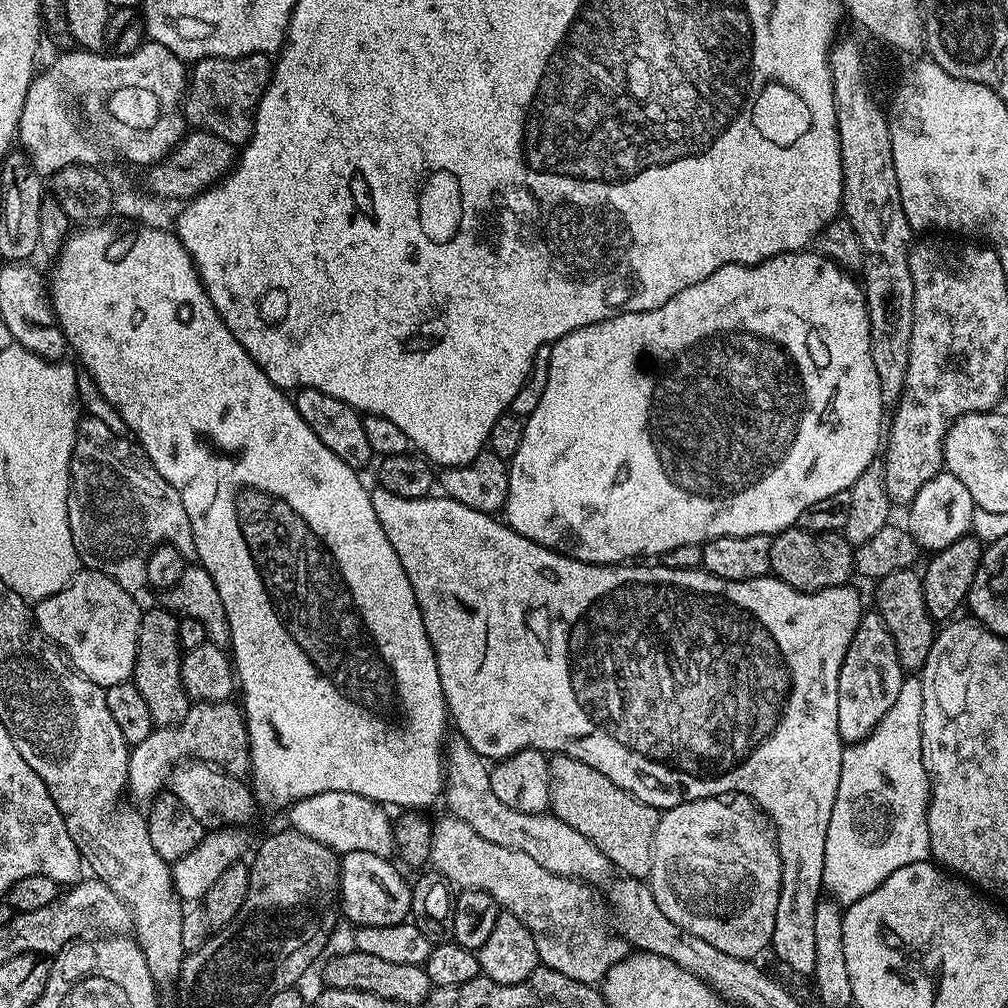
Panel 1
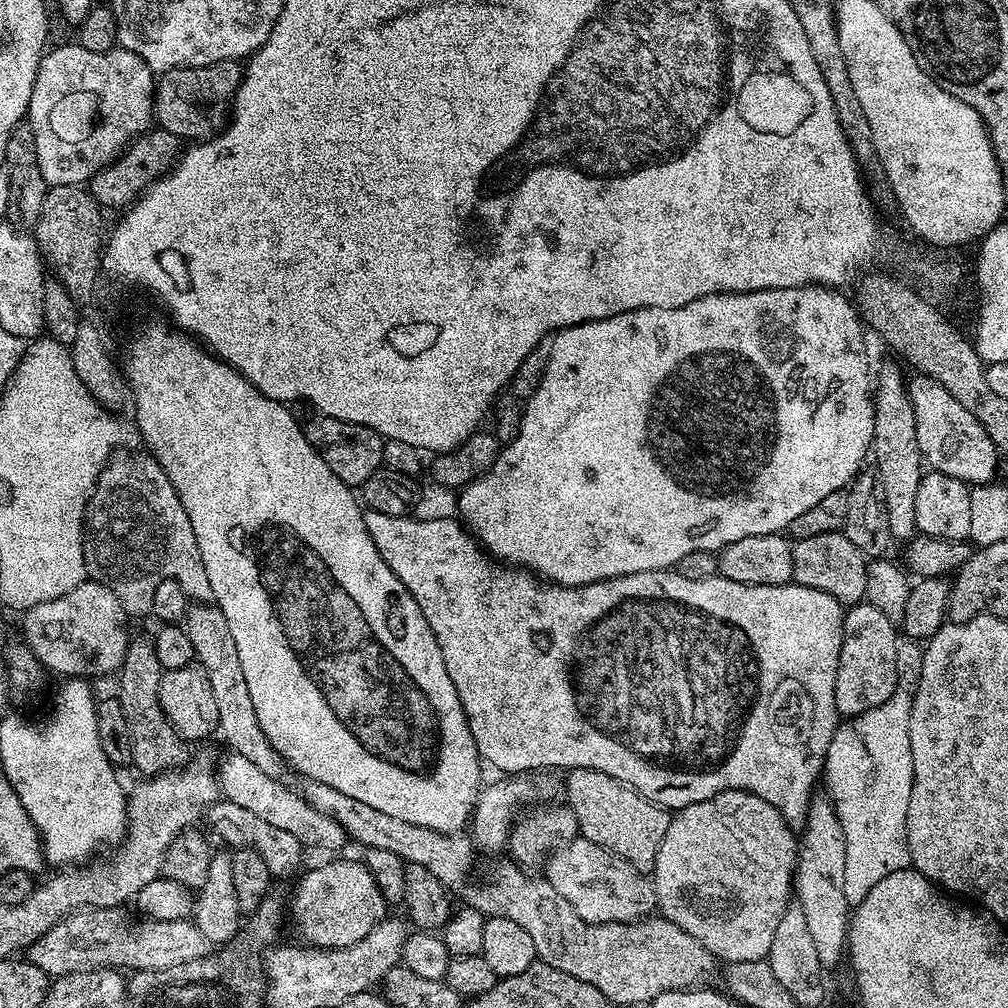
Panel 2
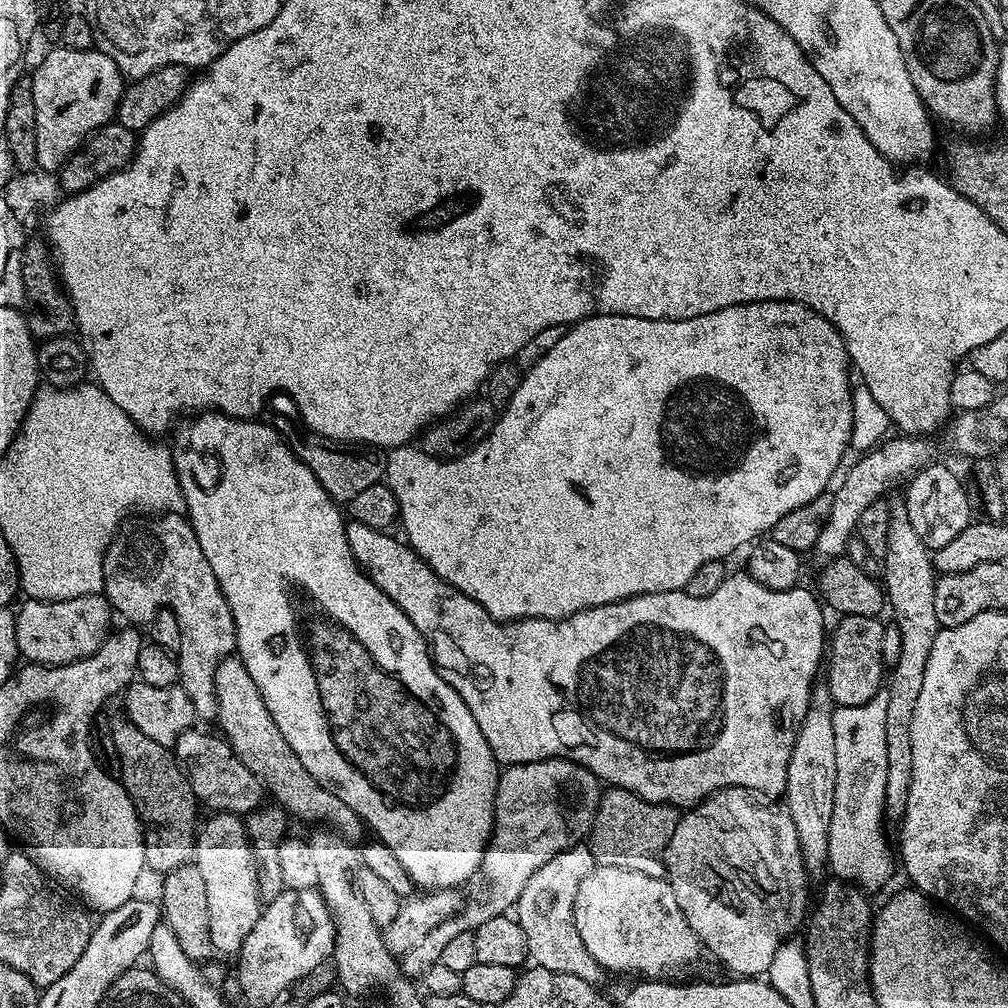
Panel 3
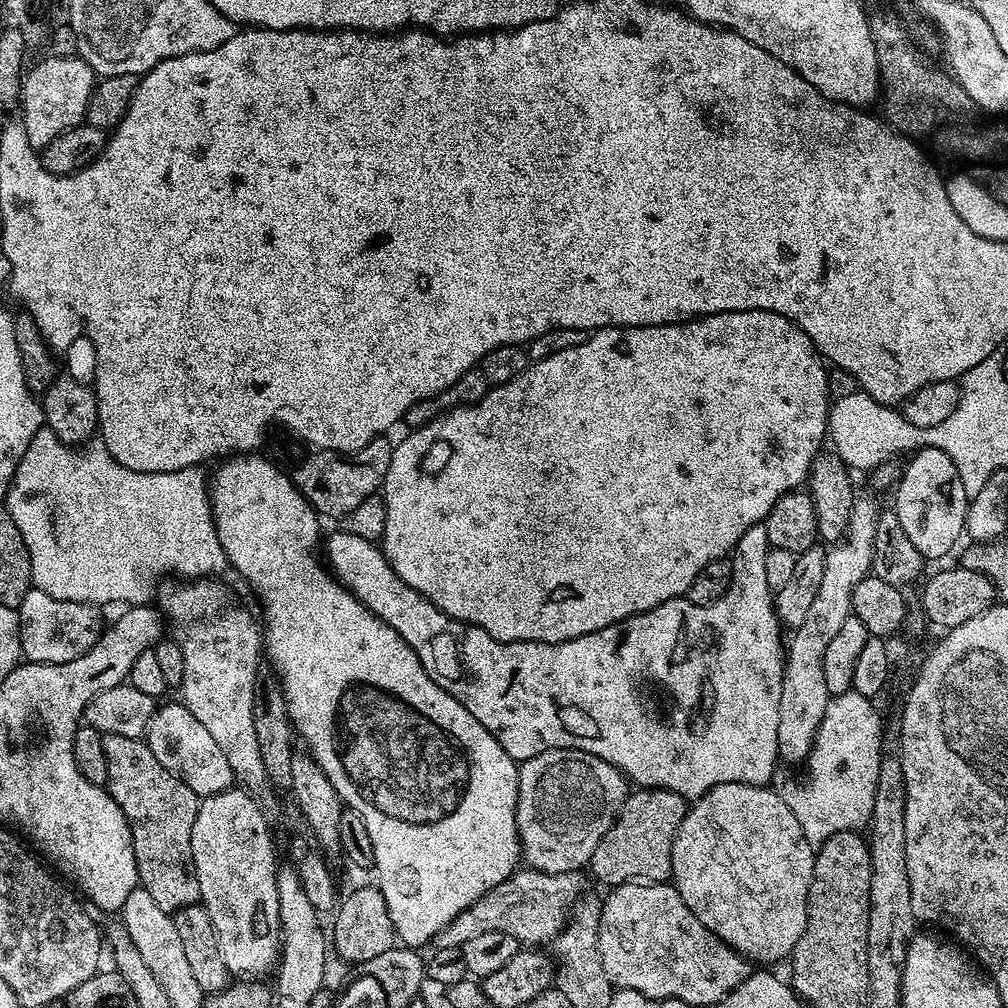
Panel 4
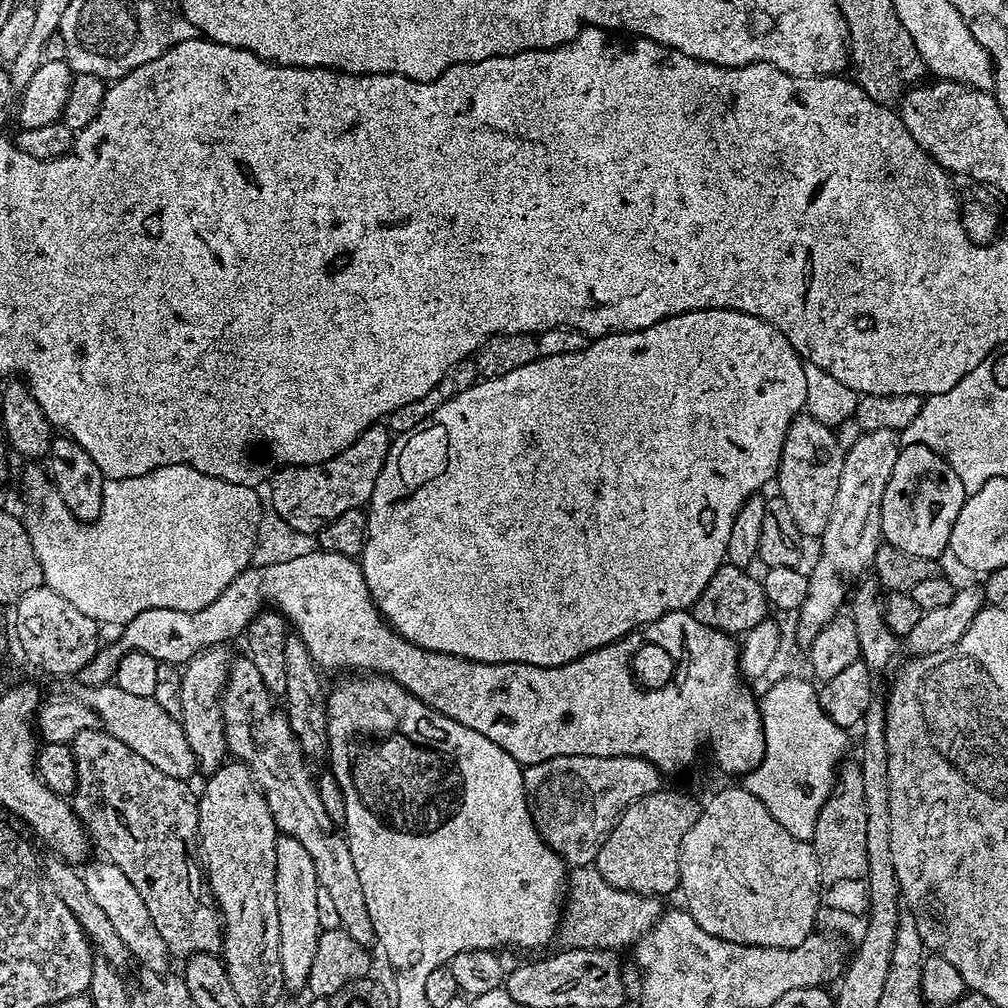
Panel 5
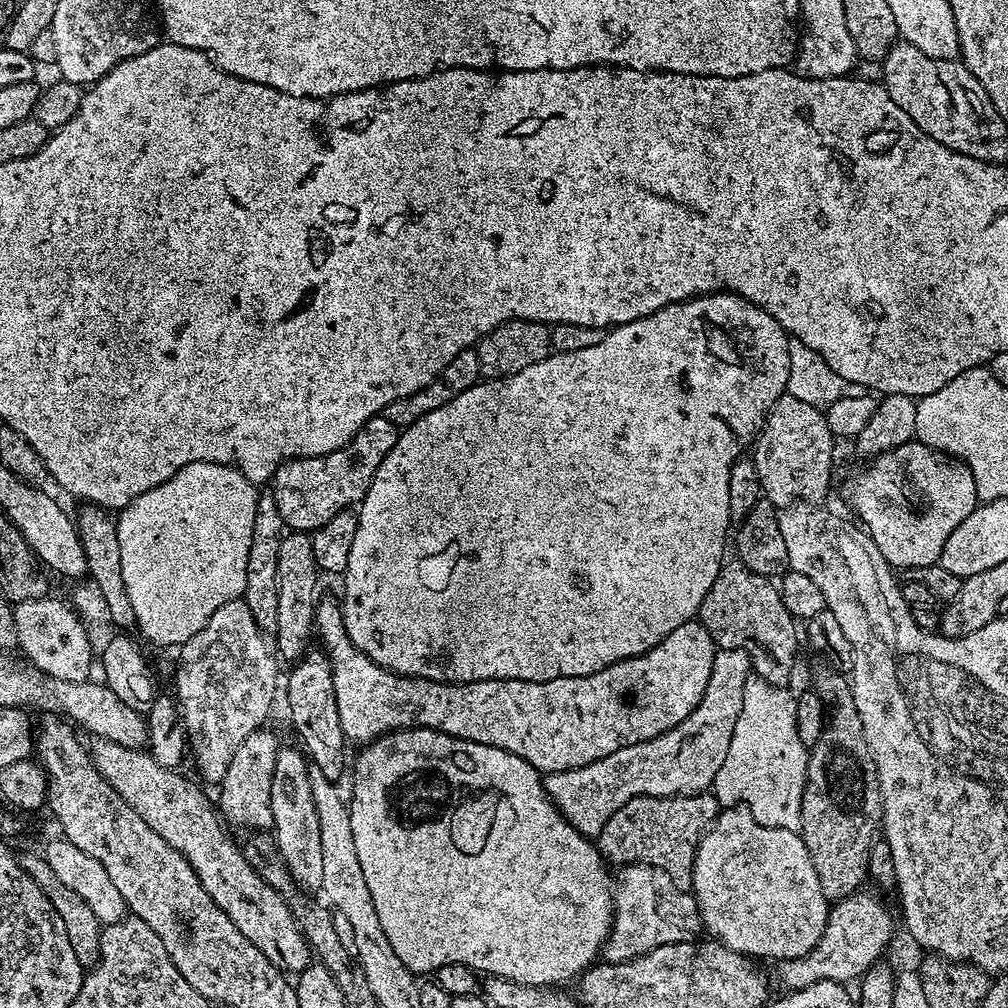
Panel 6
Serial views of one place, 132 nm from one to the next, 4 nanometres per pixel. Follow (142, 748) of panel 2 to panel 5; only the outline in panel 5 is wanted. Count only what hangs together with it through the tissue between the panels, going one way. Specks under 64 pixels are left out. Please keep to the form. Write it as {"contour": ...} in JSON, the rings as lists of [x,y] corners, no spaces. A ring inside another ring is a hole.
{"contour":[[[94,728],[82,730],[82,734],[71,740],[70,747],[76,767],[74,808],[80,822],[91,843],[100,844],[101,850],[108,855],[105,856],[107,863],[118,866],[118,870],[130,878],[130,886],[134,886],[142,902],[146,902],[154,930],[162,934],[162,942],[166,942],[169,953],[179,958],[187,958],[193,952],[219,953],[222,948],[222,924],[218,919],[218,909],[201,869],[192,868],[192,860],[188,857],[188,847],[191,844],[193,847],[198,836],[196,827],[200,806],[197,793],[192,793],[185,781],[162,774],[158,766],[150,766],[142,754],[134,754],[126,742],[106,731]]]}

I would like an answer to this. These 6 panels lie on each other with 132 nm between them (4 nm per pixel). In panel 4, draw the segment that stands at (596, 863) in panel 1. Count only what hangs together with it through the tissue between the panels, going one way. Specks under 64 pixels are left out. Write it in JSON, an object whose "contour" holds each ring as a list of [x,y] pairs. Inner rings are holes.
{"contour":[[[629,882],[626,884],[615,885],[612,892],[604,900],[604,905],[600,908],[600,921],[594,924],[596,933],[596,954],[599,959],[602,970],[606,970],[606,978],[617,989],[638,990],[638,994],[647,996],[650,1000],[680,999],[682,1002],[692,1003],[695,1006],[707,1006],[710,1003],[717,1003],[728,992],[734,991],[744,979],[749,976],[750,964],[744,957],[739,956],[735,950],[728,944],[723,944],[721,940],[716,939],[711,932],[694,918],[694,914],[682,902],[678,890],[668,882]]]}

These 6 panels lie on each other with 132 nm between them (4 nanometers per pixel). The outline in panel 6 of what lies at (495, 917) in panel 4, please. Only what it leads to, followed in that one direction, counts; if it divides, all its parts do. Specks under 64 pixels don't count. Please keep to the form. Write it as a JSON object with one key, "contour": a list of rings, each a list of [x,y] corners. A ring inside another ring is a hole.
{"contour":[[[626,864],[623,865],[619,869],[620,872],[620,880],[618,876],[618,883],[614,888],[614,907],[612,910],[612,928],[608,932],[608,941],[604,943],[604,947],[602,949],[602,956],[607,963],[610,964],[627,964],[629,960],[635,958],[635,956],[645,956],[648,952],[652,951],[652,949],[657,948],[659,944],[667,944],[669,943],[670,936],[668,936],[668,924],[672,928],[680,928],[684,923],[687,922],[688,916],[684,912],[680,912],[683,910],[687,904],[691,905],[693,903],[694,897],[691,892],[683,892],[682,890],[678,890],[674,887],[673,884],[668,882],[668,876],[663,872],[660,868],[655,868],[654,866],[650,866],[649,864]]]}

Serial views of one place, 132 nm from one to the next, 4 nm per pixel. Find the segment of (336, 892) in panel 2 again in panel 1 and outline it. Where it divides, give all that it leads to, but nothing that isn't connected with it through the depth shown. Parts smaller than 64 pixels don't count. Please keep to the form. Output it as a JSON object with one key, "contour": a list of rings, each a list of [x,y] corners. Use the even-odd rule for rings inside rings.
{"contour":[[[362,850],[346,852],[340,856],[340,902],[339,907],[355,923],[364,927],[394,927],[409,919],[412,910],[412,890],[409,881],[404,881],[405,873],[391,859],[378,854],[366,854]]]}

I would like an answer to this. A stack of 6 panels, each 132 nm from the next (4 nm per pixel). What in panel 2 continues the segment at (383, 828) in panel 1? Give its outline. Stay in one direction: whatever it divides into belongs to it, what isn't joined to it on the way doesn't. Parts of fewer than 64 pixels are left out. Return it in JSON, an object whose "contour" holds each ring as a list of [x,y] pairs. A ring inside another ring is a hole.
{"contour":[[[232,752],[221,762],[218,788],[223,799],[242,806],[242,810],[250,810],[250,814],[270,822],[270,826],[278,826],[278,830],[294,834],[305,849],[340,848],[346,843],[344,827],[338,821],[314,810],[314,806],[310,806],[299,791],[292,789],[291,792],[281,779],[275,780],[270,778],[270,774],[262,774],[262,770],[258,770],[254,762],[242,758],[242,754]]]}

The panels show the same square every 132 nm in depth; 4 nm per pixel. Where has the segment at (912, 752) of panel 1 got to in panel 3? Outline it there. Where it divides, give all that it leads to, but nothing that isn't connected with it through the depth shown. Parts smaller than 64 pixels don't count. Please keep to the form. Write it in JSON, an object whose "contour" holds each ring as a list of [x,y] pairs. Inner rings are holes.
{"contour":[[[881,690],[862,706],[849,708],[837,707],[832,713],[834,722],[834,754],[838,762],[836,789],[834,790],[834,818],[830,822],[830,850],[828,851],[828,868],[833,877],[847,880],[861,889],[880,888],[892,876],[894,852],[888,849],[888,840],[884,837],[886,813],[886,702],[887,691]]]}

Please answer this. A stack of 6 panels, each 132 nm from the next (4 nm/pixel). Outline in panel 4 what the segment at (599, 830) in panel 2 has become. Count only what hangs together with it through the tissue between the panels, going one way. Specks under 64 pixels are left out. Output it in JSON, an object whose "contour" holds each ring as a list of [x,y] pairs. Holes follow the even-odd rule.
{"contour":[[[664,788],[633,791],[619,805],[612,825],[598,842],[590,872],[607,886],[667,881],[672,874],[672,842],[688,809],[685,797]]]}

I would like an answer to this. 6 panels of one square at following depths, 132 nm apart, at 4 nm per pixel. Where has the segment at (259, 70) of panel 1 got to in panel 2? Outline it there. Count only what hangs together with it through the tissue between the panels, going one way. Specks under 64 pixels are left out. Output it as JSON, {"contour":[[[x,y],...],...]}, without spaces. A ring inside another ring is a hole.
{"contour":[[[223,60],[197,68],[171,68],[169,72],[159,73],[156,94],[152,101],[155,123],[162,130],[179,136],[184,142],[203,142],[219,136],[230,120],[232,100],[240,85],[242,68],[235,60]]]}

